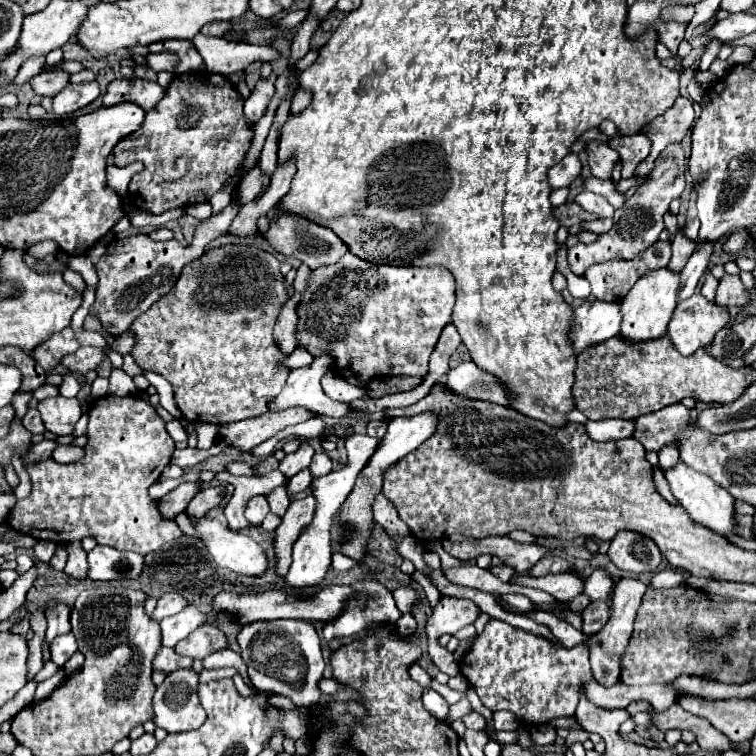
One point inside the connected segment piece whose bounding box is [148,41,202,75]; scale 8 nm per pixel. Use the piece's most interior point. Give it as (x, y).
(189, 59)

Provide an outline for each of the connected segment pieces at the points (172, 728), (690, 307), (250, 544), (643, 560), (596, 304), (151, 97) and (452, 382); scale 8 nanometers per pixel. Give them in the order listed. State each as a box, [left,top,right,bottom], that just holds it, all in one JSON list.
[[154,669,206,733],[666,293,730,355],[188,517,268,575],[608,531,662,575],[570,301,622,353],[104,79,164,111],[446,361,508,407]]

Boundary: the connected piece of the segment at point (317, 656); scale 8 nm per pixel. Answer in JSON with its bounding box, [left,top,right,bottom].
[238,619,324,707]

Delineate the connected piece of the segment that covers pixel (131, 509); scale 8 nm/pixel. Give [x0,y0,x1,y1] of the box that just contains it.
[8,395,182,555]

